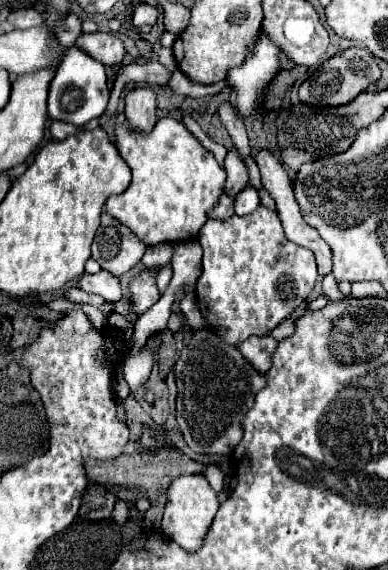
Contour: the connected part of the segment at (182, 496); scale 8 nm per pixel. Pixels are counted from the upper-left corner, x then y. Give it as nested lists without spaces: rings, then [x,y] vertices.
[[[179,476],[173,480],[169,488],[169,502],[163,514],[161,530],[169,540],[175,540],[181,548],[187,552],[195,552],[195,548],[201,548],[201,542],[205,540],[211,522],[219,510],[219,500],[215,490],[209,486],[205,476]]]

